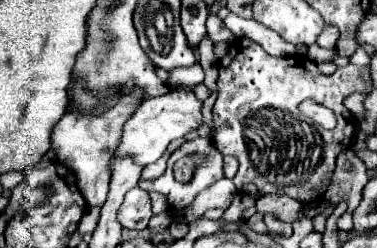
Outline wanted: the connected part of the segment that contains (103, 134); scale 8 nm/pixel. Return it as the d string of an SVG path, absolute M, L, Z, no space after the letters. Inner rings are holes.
M134 88L132 92L124 92L122 100L100 116L82 116L82 114L66 112L52 130L50 148L54 150L58 162L76 174L78 188L90 208L94 206L102 208L102 204L106 202L108 182L110 182L110 158L116 150L114 146L118 146L122 136L122 126L134 114L142 96L144 92L140 88Z

